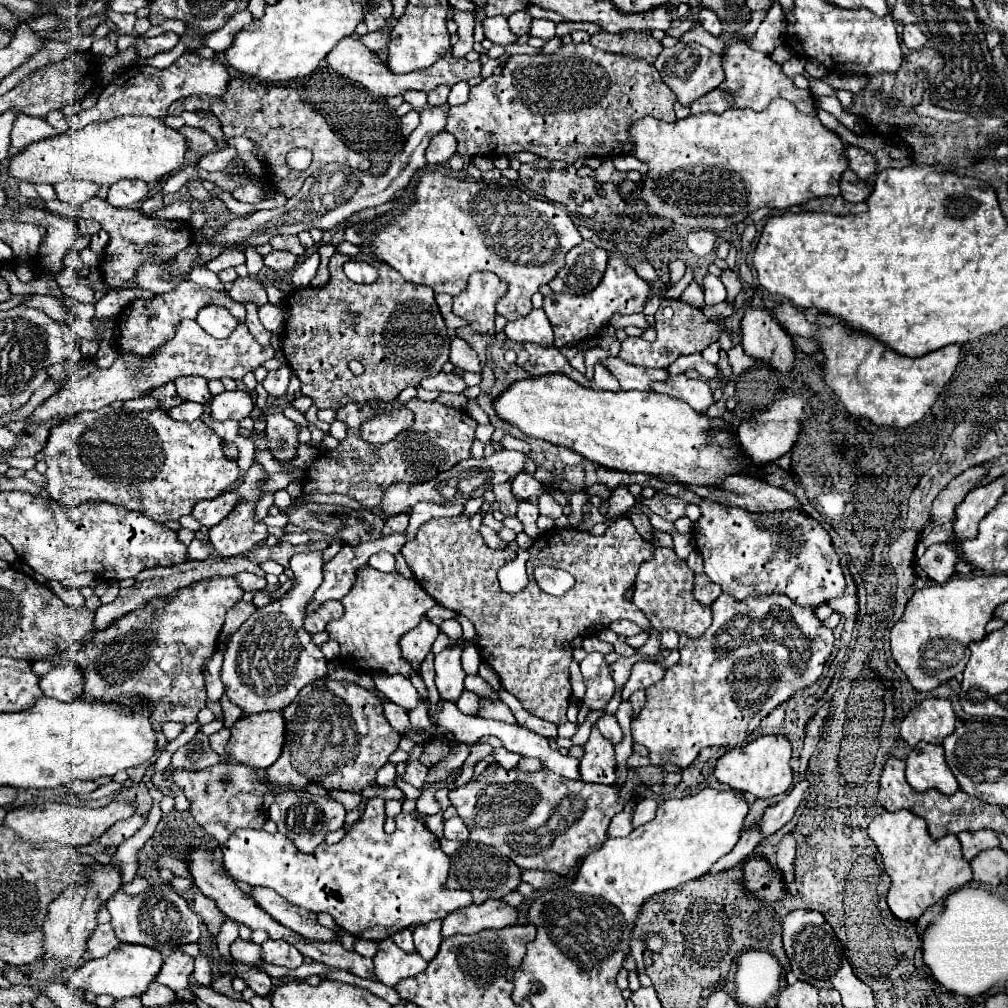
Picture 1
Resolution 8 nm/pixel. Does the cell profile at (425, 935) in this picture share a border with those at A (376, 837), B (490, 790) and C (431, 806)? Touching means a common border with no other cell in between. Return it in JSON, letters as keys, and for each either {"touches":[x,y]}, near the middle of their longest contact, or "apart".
{"A":{"touches":[428,921]},"B":"apart","C":"apart"}

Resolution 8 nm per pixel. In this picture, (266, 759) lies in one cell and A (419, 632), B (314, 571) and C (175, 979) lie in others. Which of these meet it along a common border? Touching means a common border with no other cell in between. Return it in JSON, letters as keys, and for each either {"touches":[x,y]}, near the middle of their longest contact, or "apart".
{"A":"apart","B":{"touches":[261,712]},"C":"apart"}

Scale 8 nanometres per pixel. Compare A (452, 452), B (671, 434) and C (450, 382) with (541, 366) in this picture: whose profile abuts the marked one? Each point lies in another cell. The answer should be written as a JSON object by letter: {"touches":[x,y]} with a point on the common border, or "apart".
{"A":"apart","B":{"touches":[566,376]},"C":"apart"}

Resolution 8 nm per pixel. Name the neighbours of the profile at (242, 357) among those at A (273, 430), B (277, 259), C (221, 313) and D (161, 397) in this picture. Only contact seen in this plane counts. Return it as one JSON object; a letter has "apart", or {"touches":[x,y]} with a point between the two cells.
{"A":"apart","B":"apart","C":{"touches":[211,334]},"D":{"touches":[157,387]}}

